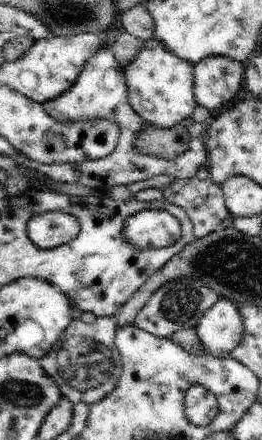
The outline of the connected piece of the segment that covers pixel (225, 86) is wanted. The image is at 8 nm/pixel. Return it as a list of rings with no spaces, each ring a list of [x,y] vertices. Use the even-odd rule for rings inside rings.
[[[222,56],[202,58],[194,67],[193,92],[199,106],[218,113],[242,95],[245,63]]]

